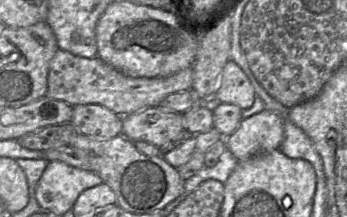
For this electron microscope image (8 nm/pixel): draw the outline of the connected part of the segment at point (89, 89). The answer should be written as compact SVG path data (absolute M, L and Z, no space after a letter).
M59 48L49 64L47 95L65 101L72 107L98 104L124 116L159 106L169 94L190 90L192 81L192 67L165 77L131 77L103 62L99 57L80 57Z

